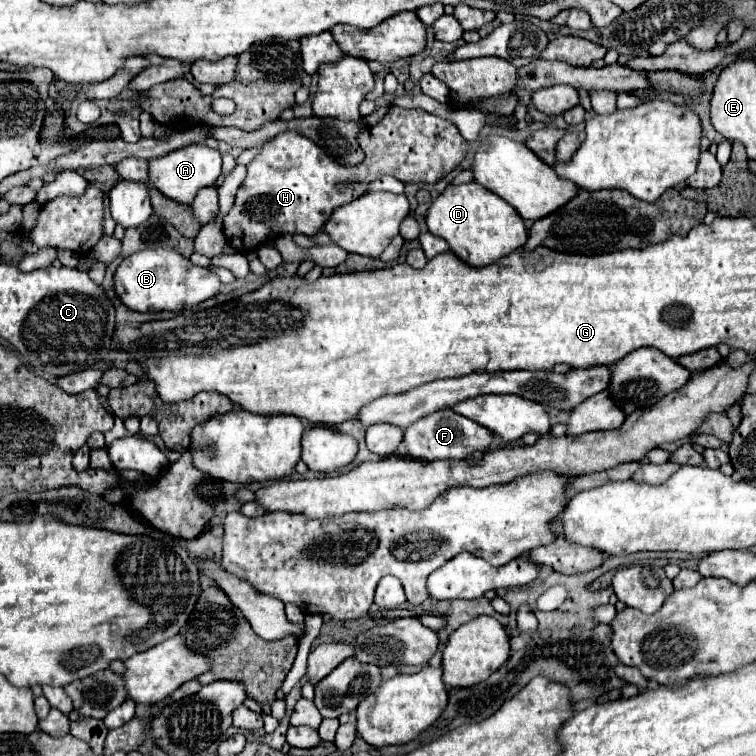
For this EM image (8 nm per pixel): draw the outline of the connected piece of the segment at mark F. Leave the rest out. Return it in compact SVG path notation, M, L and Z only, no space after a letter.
M440 410L432 412L418 422L410 424L404 430L404 448L406 456L412 460L422 460L422 462L434 462L434 460L464 460L470 452L474 450L484 450L492 440L492 432L488 432L484 426L472 422L466 416L460 416L454 410Z

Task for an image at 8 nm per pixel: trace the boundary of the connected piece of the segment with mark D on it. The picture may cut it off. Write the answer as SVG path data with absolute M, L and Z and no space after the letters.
M476 182L448 186L428 208L426 214L428 230L448 242L450 250L470 266L488 266L498 258L524 246L528 232L518 216L518 212L504 202L500 196L492 194Z

